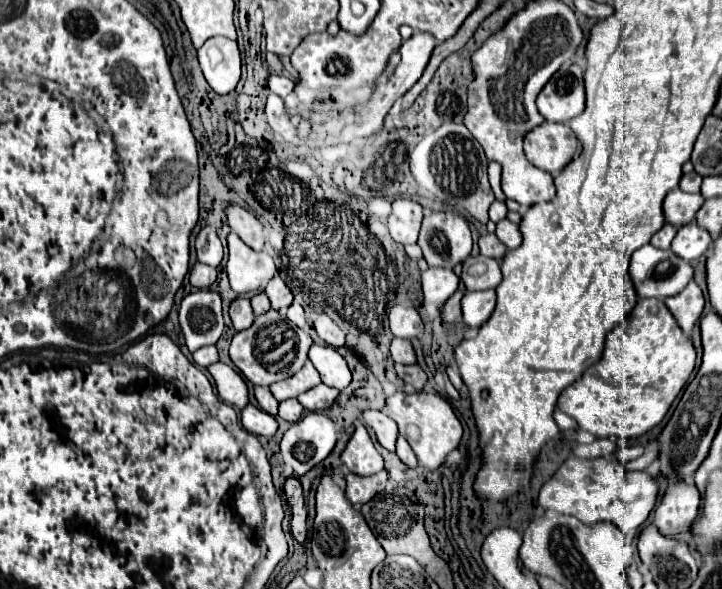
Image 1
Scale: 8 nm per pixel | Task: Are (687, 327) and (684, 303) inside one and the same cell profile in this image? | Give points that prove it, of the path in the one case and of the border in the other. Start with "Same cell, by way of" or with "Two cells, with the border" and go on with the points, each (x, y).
Same cell, by way of (683, 315)

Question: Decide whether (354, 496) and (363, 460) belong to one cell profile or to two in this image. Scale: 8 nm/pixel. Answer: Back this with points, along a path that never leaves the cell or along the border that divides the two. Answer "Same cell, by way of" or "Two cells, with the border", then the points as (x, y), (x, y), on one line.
Two cells, with the border (349, 473), (367, 477), (375, 475), (377, 474), (377, 472), (380, 472), (384, 469)

